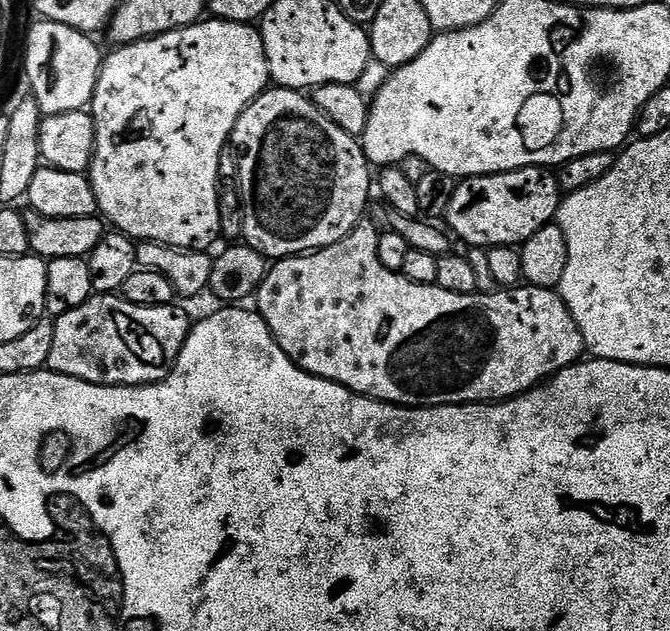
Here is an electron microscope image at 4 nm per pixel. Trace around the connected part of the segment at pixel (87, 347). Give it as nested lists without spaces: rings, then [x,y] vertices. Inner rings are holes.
[[[93,294],[82,306],[55,317],[54,347],[50,350],[47,367],[63,376],[91,384],[104,384],[108,388],[138,388],[141,384],[157,384],[172,372],[189,331],[190,321],[175,303],[138,306],[120,294]]]

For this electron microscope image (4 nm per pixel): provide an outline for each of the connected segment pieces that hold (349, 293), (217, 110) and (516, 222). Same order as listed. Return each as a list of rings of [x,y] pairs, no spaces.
[[[368,223],[357,224],[354,231],[346,234],[346,238],[334,242],[334,246],[319,248],[316,252],[302,256],[286,256],[275,261],[254,293],[255,311],[260,313],[282,351],[304,372],[341,384],[359,396],[368,396],[372,400],[380,400],[383,404],[399,404],[401,408],[437,408],[443,404],[490,404],[513,400],[516,396],[523,396],[536,385],[545,383],[585,355],[584,339],[578,330],[578,322],[574,322],[570,310],[564,304],[564,299],[553,289],[515,286],[507,290],[494,290],[496,292],[454,294],[450,290],[437,288],[435,284],[419,284],[406,279],[399,272],[386,270],[386,266],[378,262],[380,232],[374,225]]]
[[[208,18],[203,22],[190,24],[187,28],[177,28],[174,32],[163,32],[160,36],[135,40],[132,44],[117,47],[112,51],[116,52],[110,53],[109,56],[107,53],[103,57],[90,105],[90,111],[96,123],[96,149],[92,155],[90,181],[96,195],[99,215],[115,231],[123,232],[124,235],[132,237],[137,242],[153,240],[159,244],[168,244],[172,248],[211,249],[210,246],[215,242],[216,236],[221,235],[220,203],[218,202],[220,155],[224,148],[229,147],[232,132],[236,128],[240,115],[266,91],[270,84],[266,50],[260,37],[260,29],[252,24]]]
[[[542,168],[470,176],[457,183],[443,219],[448,223],[447,231],[456,240],[465,240],[476,248],[489,250],[500,245],[519,246],[555,221],[561,199],[559,179]]]

